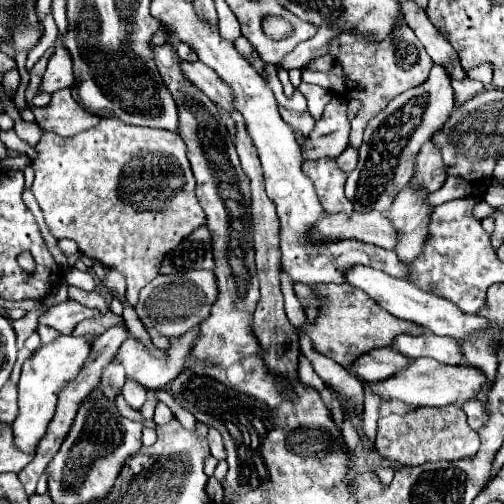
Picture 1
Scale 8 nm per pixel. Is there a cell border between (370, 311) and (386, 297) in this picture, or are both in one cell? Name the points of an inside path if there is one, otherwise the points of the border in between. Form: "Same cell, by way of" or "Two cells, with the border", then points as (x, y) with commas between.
Two cells, with the border (347, 283), (367, 292), (385, 311), (402, 320), (416, 323), (423, 327), (425, 331)

